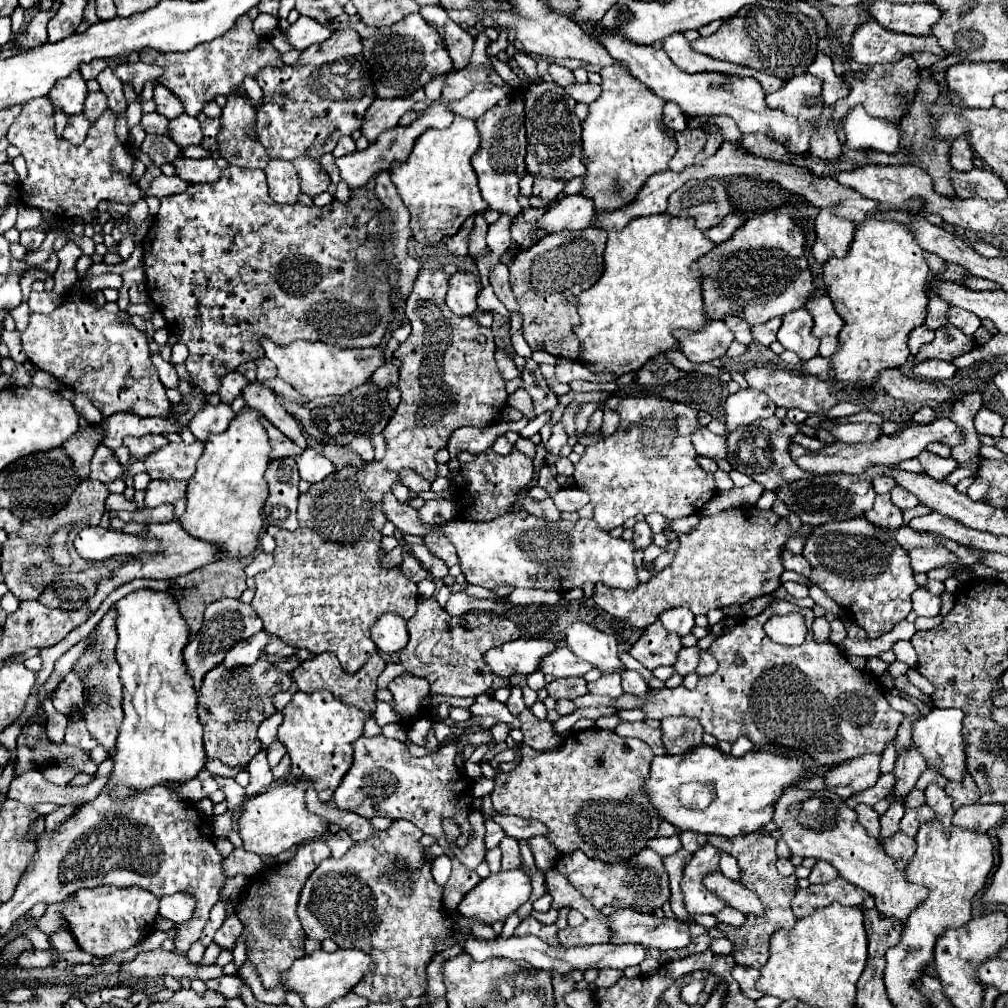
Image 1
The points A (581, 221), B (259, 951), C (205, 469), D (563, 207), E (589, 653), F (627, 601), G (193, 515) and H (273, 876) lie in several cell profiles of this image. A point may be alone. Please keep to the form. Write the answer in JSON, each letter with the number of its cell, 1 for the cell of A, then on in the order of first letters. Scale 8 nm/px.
{"A":1,"B":2,"C":3,"D":1,"E":4,"F":5,"G":3,"H":2}

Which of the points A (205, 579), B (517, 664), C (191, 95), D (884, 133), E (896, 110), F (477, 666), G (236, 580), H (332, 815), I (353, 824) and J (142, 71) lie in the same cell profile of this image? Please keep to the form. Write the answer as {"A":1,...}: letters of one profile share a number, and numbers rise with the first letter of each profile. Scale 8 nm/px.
{"A":1,"B":2,"C":3,"D":4,"E":5,"F":6,"G":1,"H":7,"I":7,"J":8}

